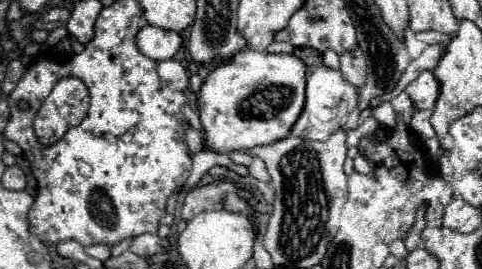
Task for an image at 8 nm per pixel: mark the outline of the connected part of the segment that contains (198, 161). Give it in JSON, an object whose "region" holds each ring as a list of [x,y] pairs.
{"region":[[[204,149],[204,151],[198,151],[198,153],[192,155],[192,173],[190,173],[190,177],[184,181],[184,185],[180,189],[190,191],[192,187],[196,187],[200,183],[200,179],[208,173],[208,169],[212,169],[214,165],[226,165],[238,175],[248,175],[248,169],[244,165],[232,163],[232,159],[226,153],[214,153],[214,151]]]}

